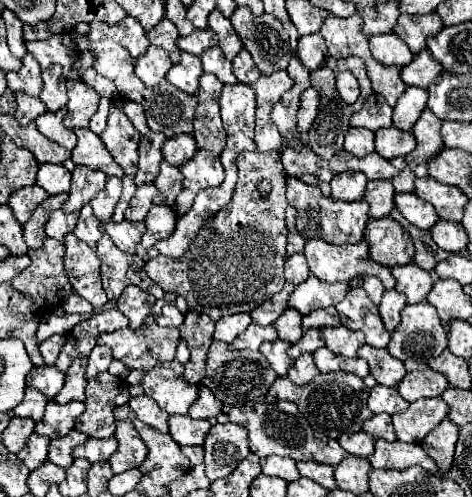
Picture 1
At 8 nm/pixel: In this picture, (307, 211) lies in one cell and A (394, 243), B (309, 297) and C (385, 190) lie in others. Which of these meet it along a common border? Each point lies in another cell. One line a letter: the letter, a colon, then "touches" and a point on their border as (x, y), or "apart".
A: touches (364, 228)
B: apart
C: touches (367, 207)

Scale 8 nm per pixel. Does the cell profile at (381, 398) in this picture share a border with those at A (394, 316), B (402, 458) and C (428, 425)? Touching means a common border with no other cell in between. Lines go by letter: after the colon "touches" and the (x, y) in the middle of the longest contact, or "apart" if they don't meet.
A: apart
B: apart
C: touches (401, 411)

